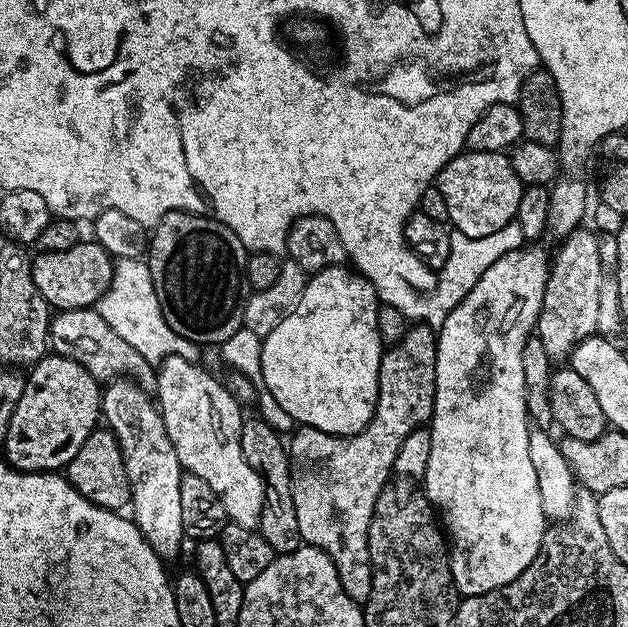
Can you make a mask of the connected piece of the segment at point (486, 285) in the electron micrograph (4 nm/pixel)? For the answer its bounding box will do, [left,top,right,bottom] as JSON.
[423,246,551,597]

